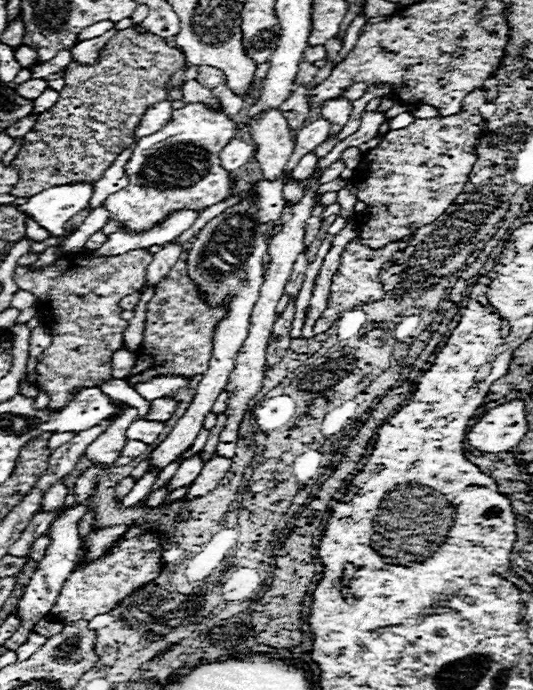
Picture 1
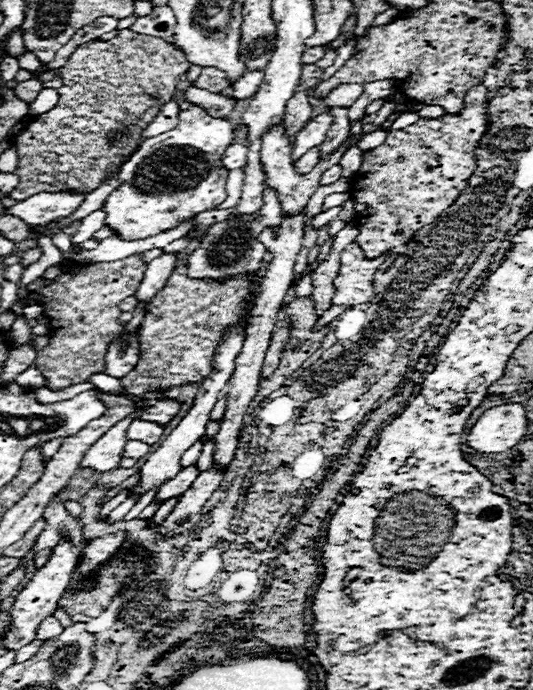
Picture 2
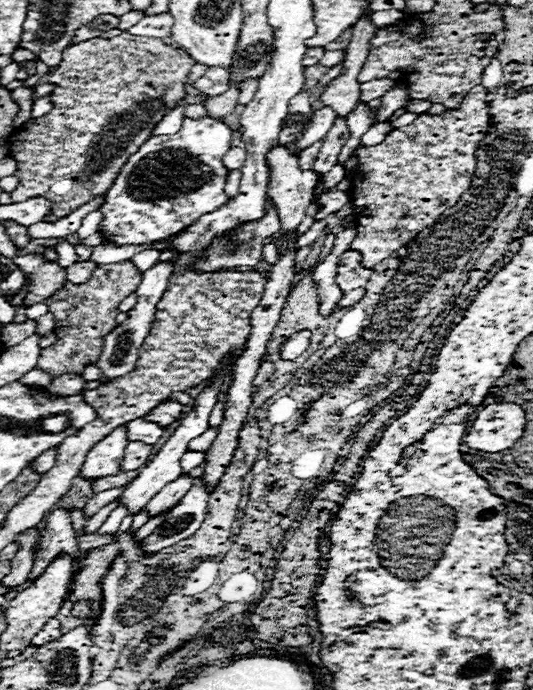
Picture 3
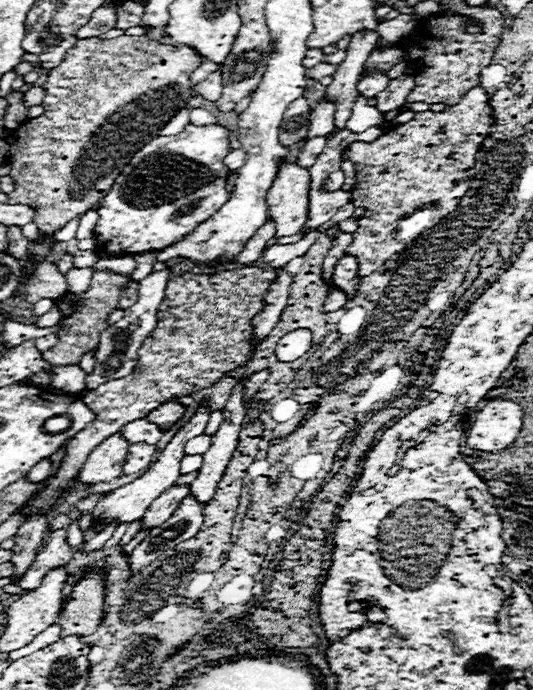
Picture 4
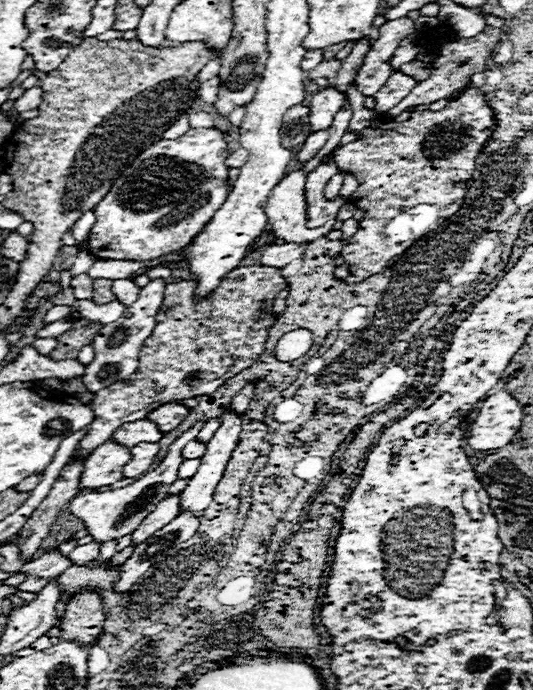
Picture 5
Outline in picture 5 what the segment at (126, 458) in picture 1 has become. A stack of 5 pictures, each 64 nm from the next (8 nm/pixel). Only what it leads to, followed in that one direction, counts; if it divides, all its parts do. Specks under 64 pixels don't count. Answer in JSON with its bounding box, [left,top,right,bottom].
[122,442,160,478]

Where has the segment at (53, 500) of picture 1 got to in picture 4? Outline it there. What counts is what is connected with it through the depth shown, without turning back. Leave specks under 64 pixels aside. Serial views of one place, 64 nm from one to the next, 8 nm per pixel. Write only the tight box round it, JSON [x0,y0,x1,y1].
[18,514,72,590]

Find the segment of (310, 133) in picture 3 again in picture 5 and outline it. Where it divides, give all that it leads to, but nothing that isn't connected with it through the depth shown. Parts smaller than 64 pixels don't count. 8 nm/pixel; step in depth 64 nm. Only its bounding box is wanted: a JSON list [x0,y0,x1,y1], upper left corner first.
[310,84,346,130]

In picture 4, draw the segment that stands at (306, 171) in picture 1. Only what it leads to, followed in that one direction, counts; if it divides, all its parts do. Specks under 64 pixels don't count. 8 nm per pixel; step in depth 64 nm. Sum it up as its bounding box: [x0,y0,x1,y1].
[298,136,326,168]

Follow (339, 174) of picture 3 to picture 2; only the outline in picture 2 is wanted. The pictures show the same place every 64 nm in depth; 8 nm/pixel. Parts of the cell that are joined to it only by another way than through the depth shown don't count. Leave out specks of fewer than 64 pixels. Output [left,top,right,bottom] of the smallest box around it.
[320,164,342,186]

